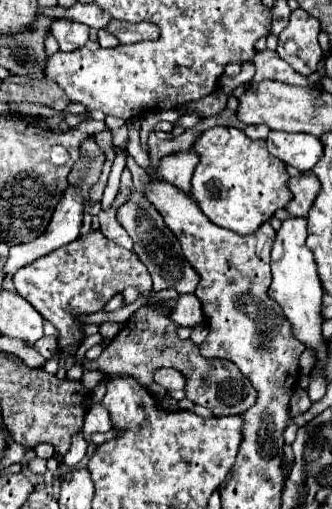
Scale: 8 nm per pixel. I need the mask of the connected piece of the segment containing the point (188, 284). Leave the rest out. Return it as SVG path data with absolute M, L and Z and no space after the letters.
M134 189L128 203L124 203L118 209L118 221L132 237L134 253L146 265L146 269L154 281L154 291L174 289L178 295L194 293L194 289L198 285L198 273L194 273L194 269L190 269L190 265L186 265L178 239L166 229L166 223L162 221L162 217L158 217L158 211L150 205L150 201L146 201L146 197L142 197L140 191Z

